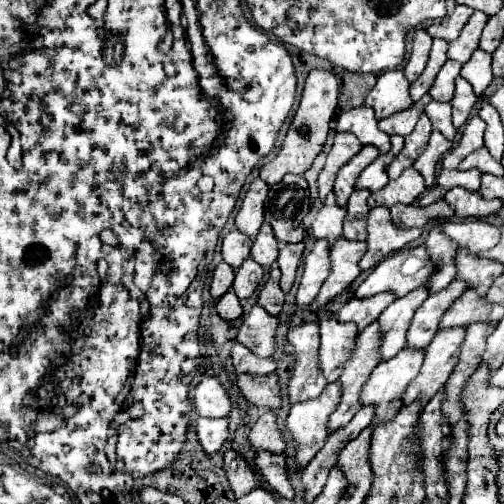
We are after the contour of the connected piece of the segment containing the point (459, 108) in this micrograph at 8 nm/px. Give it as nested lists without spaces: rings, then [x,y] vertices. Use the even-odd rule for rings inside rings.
[[[464,78],[456,80],[456,92],[454,92],[454,98],[452,98],[450,104],[452,104],[452,124],[454,124],[454,128],[462,128],[464,122],[468,120],[468,116],[470,116],[470,110],[476,104],[476,94]]]

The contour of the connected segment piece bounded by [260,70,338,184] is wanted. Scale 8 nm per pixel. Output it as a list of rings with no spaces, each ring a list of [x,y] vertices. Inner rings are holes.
[[[312,70],[306,78],[300,106],[298,106],[296,116],[290,124],[290,130],[284,138],[284,144],[282,144],[280,152],[276,154],[276,158],[260,168],[260,178],[268,184],[276,184],[290,172],[304,174],[312,166],[314,158],[322,152],[322,146],[326,144],[326,136],[328,136],[328,128],[330,128],[328,124],[334,116],[336,106],[338,106],[338,80],[336,80],[336,76],[328,70]]]

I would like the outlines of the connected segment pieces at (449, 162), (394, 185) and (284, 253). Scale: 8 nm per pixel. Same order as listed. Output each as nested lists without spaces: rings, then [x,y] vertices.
[[[472,116],[472,118],[466,122],[466,126],[464,126],[464,132],[462,132],[458,144],[444,156],[442,166],[444,166],[444,168],[458,168],[458,164],[460,164],[468,154],[480,150],[480,148],[484,146],[484,140],[482,140],[484,128],[486,128],[486,124],[482,122],[482,118],[480,118],[480,116]]]
[[[406,168],[396,180],[390,180],[388,186],[382,188],[378,194],[370,194],[368,206],[392,208],[394,204],[412,204],[424,190],[424,178],[414,168]]]
[[[298,242],[298,244],[284,244],[280,248],[280,254],[278,254],[278,266],[282,270],[282,280],[280,280],[280,286],[282,290],[288,294],[292,284],[294,284],[294,278],[296,278],[296,268],[298,268],[298,262],[302,258],[302,252],[304,252],[304,244]]]

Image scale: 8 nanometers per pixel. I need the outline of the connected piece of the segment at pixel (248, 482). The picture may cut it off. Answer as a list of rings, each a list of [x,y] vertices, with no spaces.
[[[234,450],[224,452],[224,472],[236,498],[248,494],[252,488],[258,486],[252,468]]]

